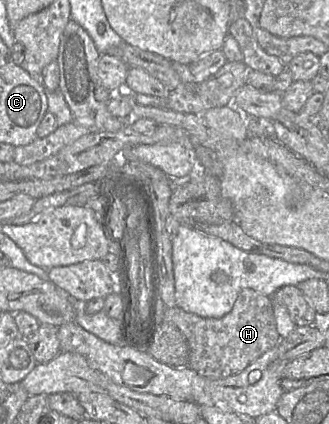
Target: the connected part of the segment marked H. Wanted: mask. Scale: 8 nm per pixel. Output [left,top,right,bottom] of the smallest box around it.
[162,289,281,379]

